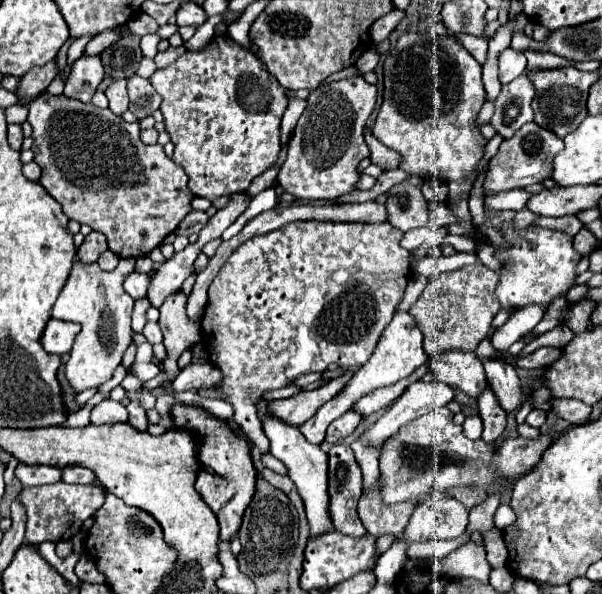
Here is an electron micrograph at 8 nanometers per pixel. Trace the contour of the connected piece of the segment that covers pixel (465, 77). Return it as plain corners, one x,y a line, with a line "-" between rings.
406,33
398,39
396,47
392,49
392,53
386,57
384,61
384,103
380,107
380,113
376,117
376,123
372,127
372,133
374,137
384,143
386,147
398,151
402,155
402,163
400,163
400,169
406,171
408,175
416,175
416,177
428,177
428,175
438,175
442,177
444,181
456,181
456,179
466,179
470,175
476,173
478,169
478,163
480,159
484,157
484,149
486,149
486,143
488,139
482,137
480,133
480,127
476,125
476,119
478,119
478,113
482,109
482,105
486,103
486,89
484,89
484,83
482,83
482,67
478,61
472,59
472,55
462,49
462,45
454,39
454,35
436,35
436,33

